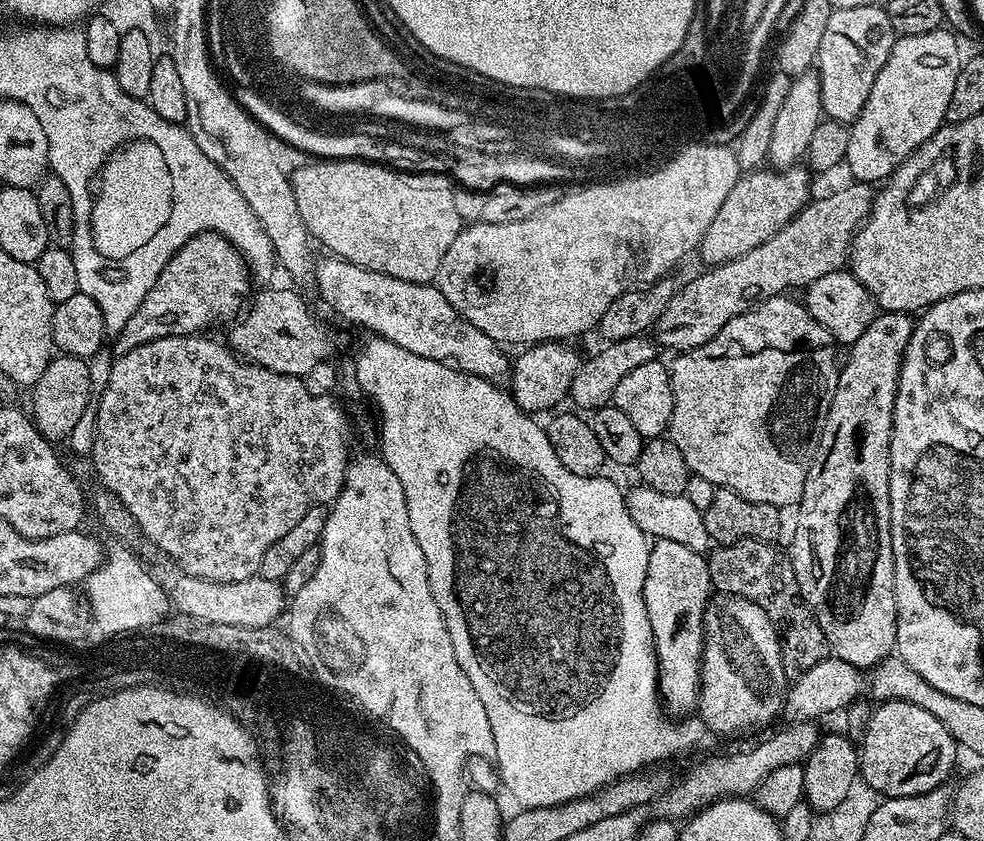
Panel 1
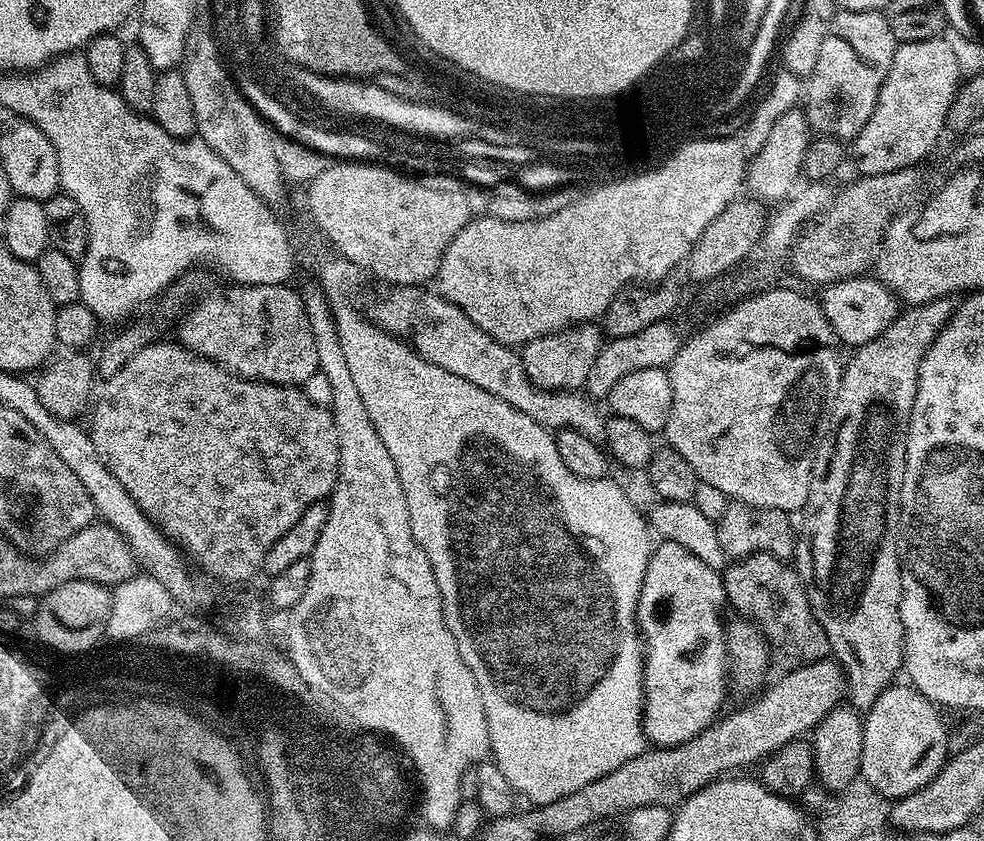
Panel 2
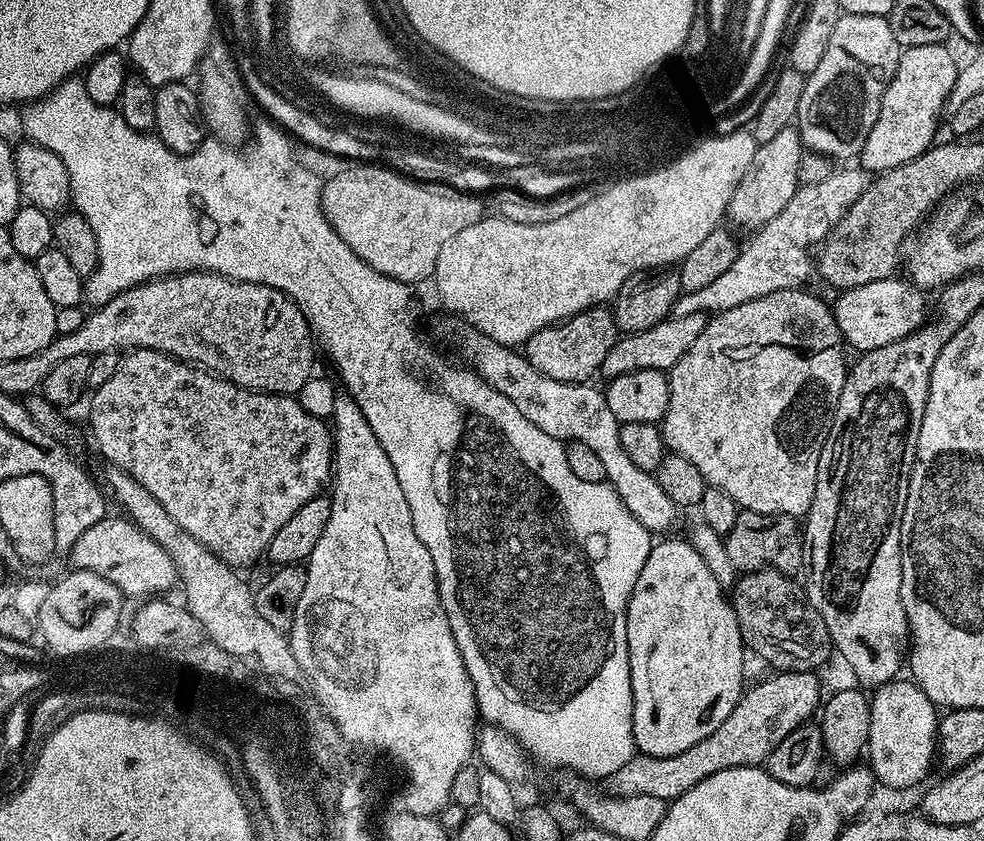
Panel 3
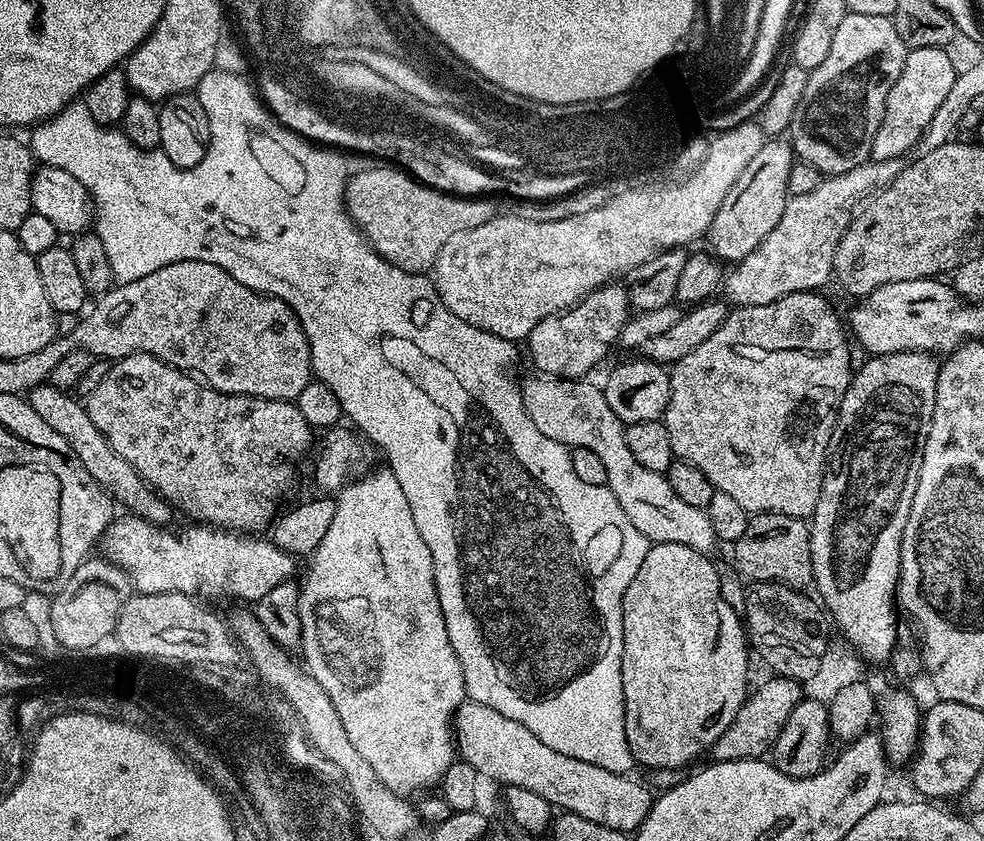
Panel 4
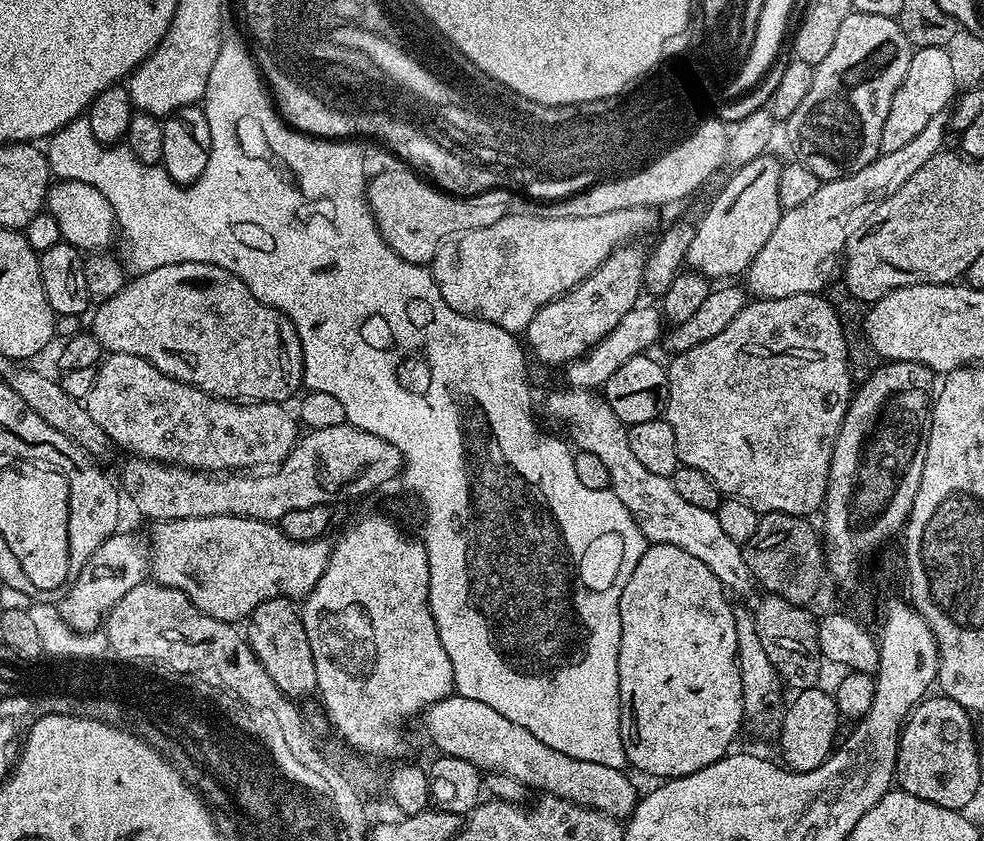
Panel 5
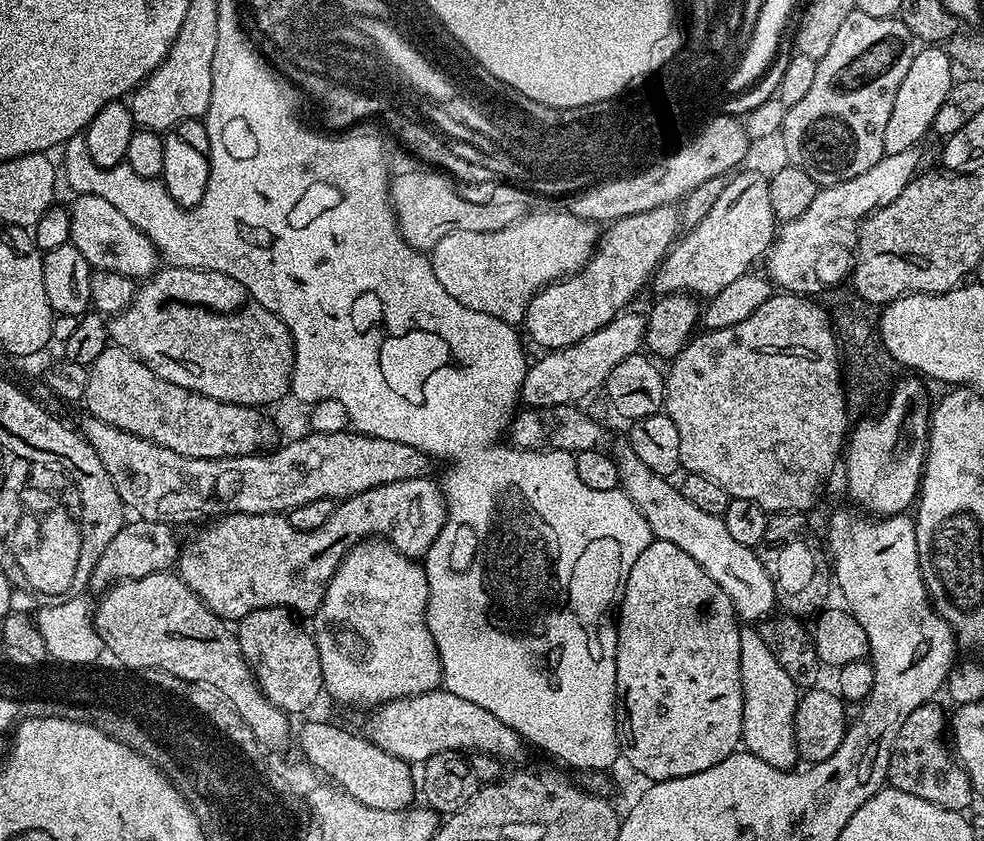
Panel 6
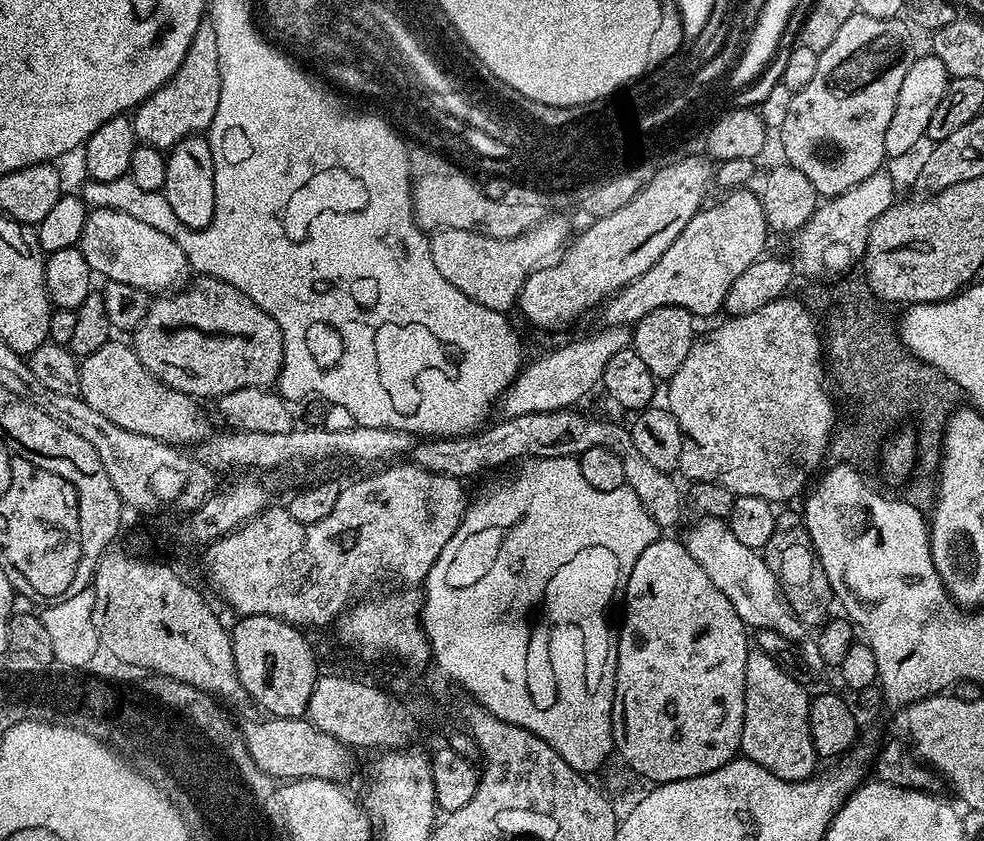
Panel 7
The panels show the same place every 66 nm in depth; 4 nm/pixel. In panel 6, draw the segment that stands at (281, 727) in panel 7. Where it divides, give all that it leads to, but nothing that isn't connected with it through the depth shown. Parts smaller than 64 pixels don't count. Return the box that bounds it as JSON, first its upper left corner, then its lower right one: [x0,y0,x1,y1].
[300,720,418,812]

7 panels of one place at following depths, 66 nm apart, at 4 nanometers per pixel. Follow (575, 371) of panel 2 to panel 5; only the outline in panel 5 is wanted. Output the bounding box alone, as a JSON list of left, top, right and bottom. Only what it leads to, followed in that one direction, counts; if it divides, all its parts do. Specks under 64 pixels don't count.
[526,246,646,366]

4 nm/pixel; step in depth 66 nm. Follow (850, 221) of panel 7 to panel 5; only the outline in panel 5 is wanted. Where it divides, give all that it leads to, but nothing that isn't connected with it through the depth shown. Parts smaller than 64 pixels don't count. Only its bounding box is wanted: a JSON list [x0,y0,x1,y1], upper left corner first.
[747,112,949,300]

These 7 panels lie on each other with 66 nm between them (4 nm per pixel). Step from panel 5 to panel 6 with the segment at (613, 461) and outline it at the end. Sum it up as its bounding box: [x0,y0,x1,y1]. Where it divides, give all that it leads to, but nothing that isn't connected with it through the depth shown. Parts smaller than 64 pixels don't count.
[614,442,778,622]

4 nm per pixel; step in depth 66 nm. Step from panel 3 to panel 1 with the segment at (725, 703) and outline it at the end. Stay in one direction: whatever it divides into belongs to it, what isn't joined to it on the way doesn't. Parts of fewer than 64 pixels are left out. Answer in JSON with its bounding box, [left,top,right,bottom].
[644,540,714,718]

